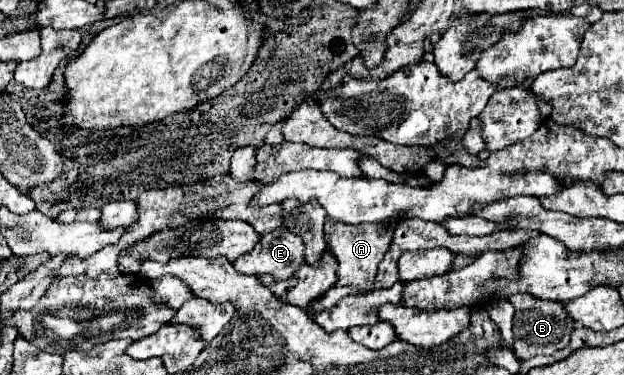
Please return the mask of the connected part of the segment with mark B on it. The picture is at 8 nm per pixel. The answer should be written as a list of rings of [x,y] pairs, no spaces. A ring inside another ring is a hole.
[[[516,293],[508,299],[514,309],[514,353],[518,359],[530,359],[534,355],[552,355],[554,351],[562,349],[570,341],[570,333],[574,329],[574,321],[566,313],[564,305],[558,301],[542,301],[530,297],[528,293]]]

